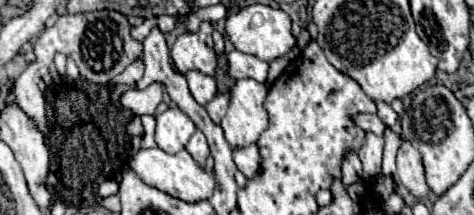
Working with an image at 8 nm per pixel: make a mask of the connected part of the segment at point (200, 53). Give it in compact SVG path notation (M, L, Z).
M201 22L197 32L183 32L177 36L171 48L171 58L181 74L185 74L189 68L199 70L207 76L215 74L217 56L213 52L211 34L213 34L211 24Z

